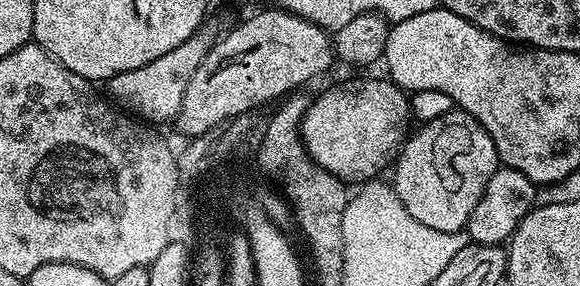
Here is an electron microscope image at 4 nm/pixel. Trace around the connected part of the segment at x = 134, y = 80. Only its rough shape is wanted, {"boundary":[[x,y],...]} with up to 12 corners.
{"boundary":[[215,43],[180,47],[110,78],[109,96],[143,122],[173,122]]}

